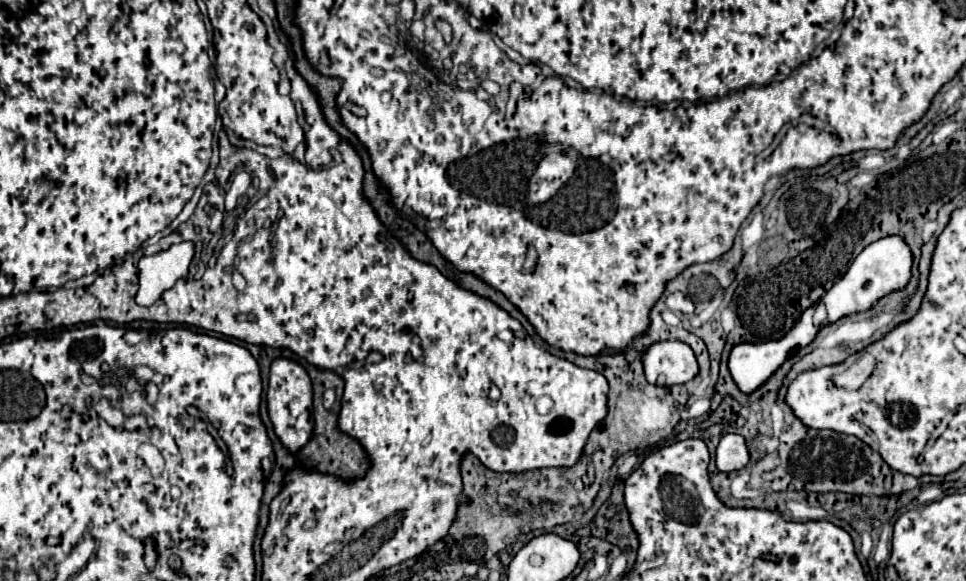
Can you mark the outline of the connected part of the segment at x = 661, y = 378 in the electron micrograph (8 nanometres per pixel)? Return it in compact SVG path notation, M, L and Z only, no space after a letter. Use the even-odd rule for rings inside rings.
M679 340L652 344L643 353L643 368L647 381L655 386L685 384L699 372L693 350Z

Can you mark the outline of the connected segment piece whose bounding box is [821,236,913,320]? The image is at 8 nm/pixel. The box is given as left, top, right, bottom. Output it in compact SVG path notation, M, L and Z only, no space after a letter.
M887 236L887 238L881 238L873 244L869 244L857 256L857 260L845 272L845 276L821 298L821 302L825 304L825 308L829 312L829 320L839 320L843 316L867 312L883 296L903 290L911 280L911 266L913 266L913 254L903 238Z

